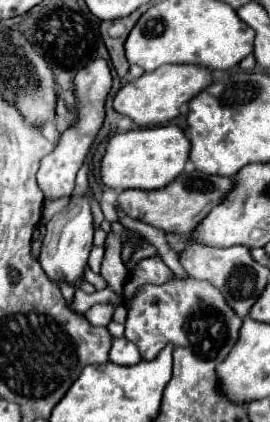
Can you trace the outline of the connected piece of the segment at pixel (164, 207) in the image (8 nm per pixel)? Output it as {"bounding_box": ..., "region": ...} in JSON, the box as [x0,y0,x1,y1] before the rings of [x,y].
{"bounding_box":[117,170,235,236],"region":[[[195,170],[191,174],[177,176],[177,180],[173,180],[165,188],[159,188],[157,192],[125,190],[119,194],[117,202],[131,218],[147,222],[169,234],[185,236],[185,234],[191,234],[199,226],[199,222],[209,214],[211,208],[215,208],[217,204],[221,204],[227,198],[227,194],[233,190],[233,184],[235,184],[233,178],[209,176],[209,174]]]}

